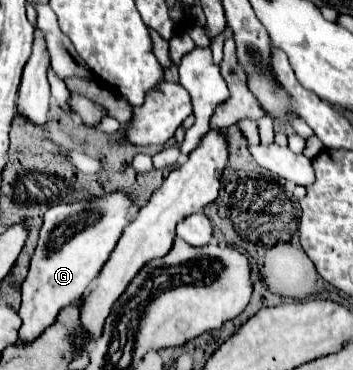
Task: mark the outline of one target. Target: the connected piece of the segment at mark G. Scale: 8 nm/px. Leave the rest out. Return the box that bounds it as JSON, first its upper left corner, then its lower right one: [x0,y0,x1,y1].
[18,192,136,344]

